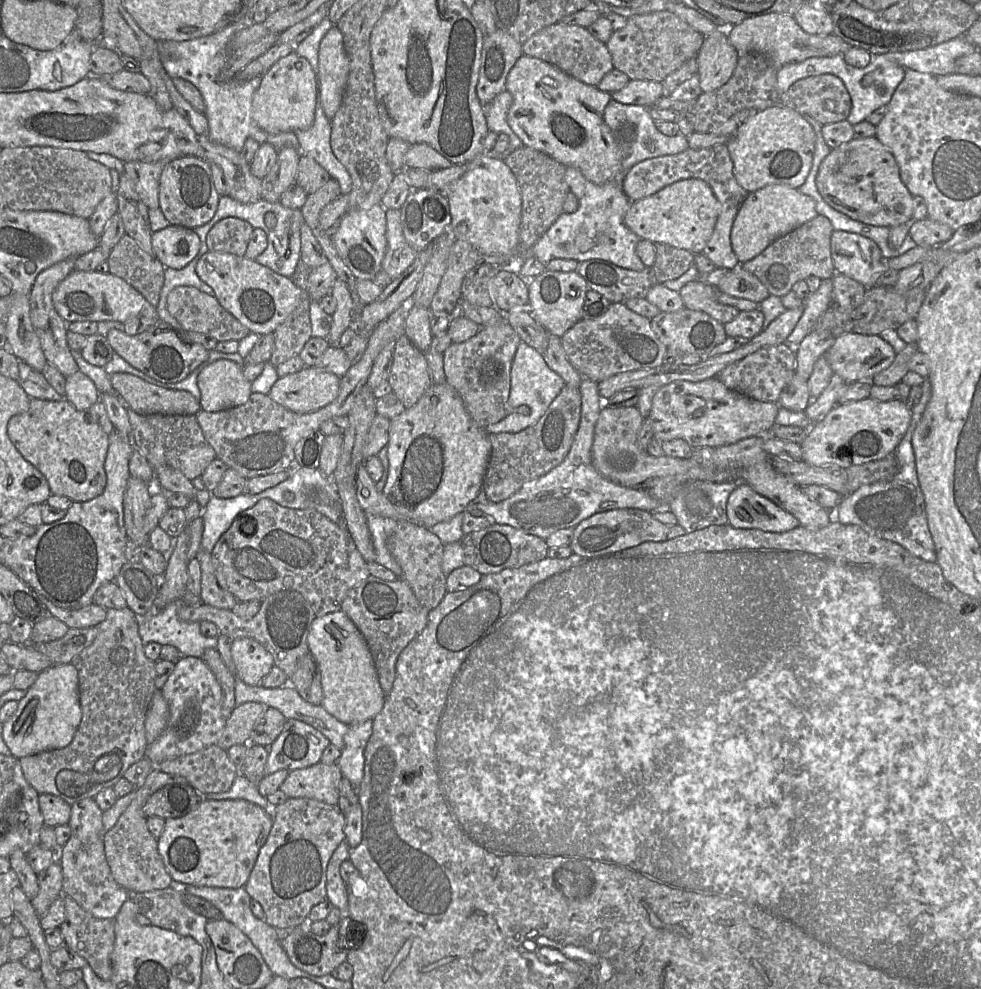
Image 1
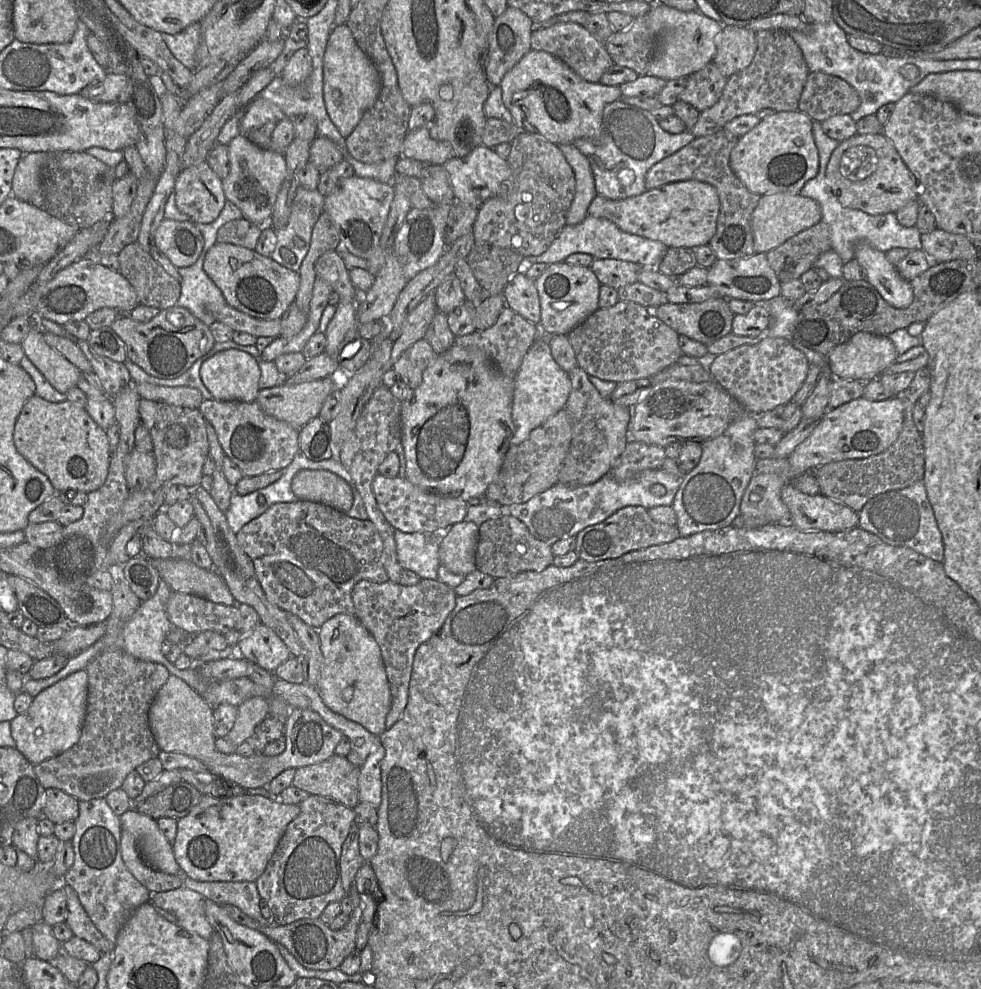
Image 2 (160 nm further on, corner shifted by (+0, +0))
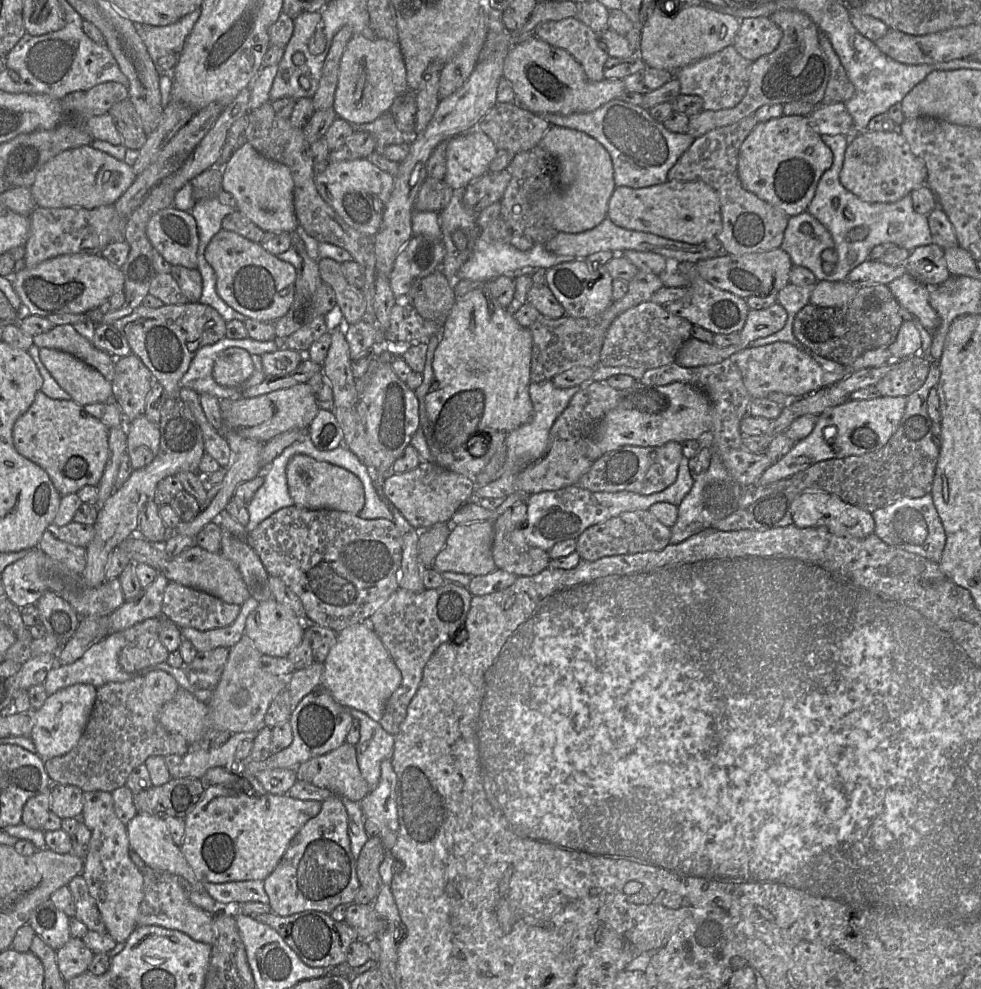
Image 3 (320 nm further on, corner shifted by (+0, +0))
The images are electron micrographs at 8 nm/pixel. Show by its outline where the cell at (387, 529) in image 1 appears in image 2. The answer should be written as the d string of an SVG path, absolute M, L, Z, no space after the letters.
M394 530L397 559L403 569L415 572L421 579L438 579L439 544L431 534Z

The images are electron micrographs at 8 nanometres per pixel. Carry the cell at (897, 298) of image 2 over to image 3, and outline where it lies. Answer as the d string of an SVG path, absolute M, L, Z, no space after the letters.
M905 273L888 283L888 288L897 302L917 317L930 333L938 328L940 318L929 303L929 290L926 284Z

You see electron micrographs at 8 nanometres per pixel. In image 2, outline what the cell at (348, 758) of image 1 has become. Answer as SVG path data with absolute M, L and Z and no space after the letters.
M382 745L376 746L359 769L359 802L370 804L378 809L381 804L382 781L381 761L385 755Z

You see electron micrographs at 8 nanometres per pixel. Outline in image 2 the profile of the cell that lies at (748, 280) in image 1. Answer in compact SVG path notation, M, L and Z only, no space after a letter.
M766 253L733 260L717 259L707 270L707 285L712 287L719 296L727 299L756 302L770 300L780 295L781 282L769 265Z

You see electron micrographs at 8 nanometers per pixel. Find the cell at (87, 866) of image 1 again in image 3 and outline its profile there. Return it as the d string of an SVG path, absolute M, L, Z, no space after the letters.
M106 791L84 792L83 802L80 821L90 830L91 838L82 876L96 901L106 932L117 943L125 943L138 926L139 907L144 897L144 877L129 856L126 826L115 813L112 794Z

